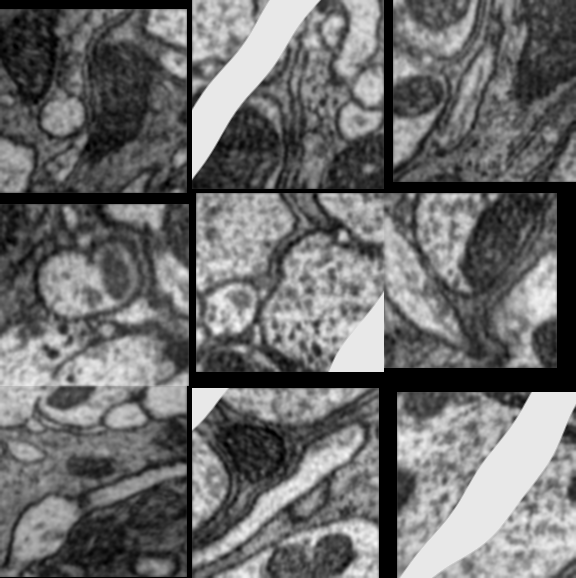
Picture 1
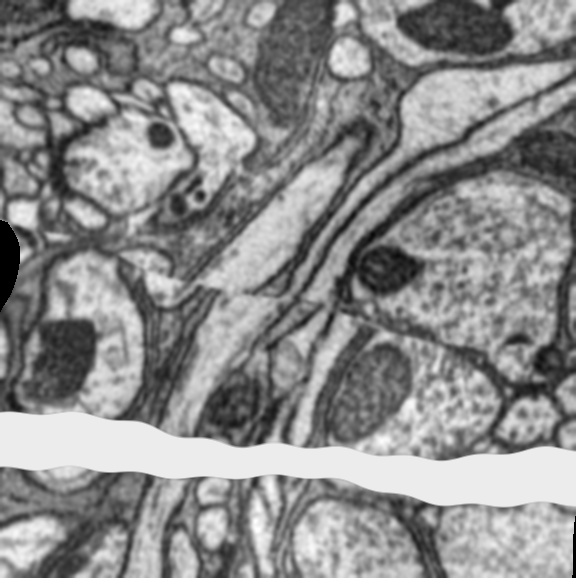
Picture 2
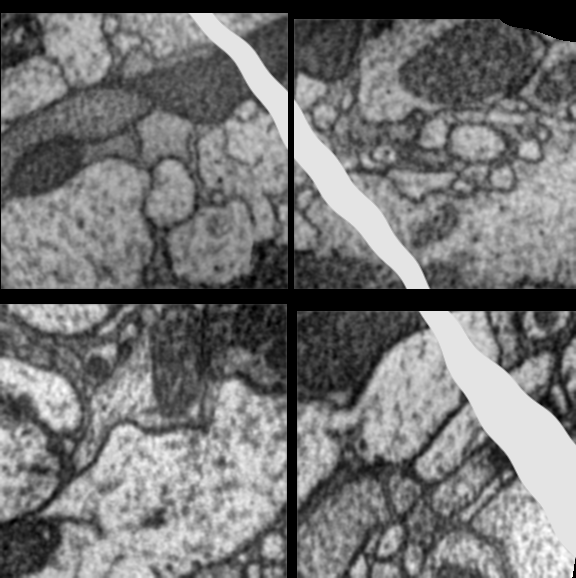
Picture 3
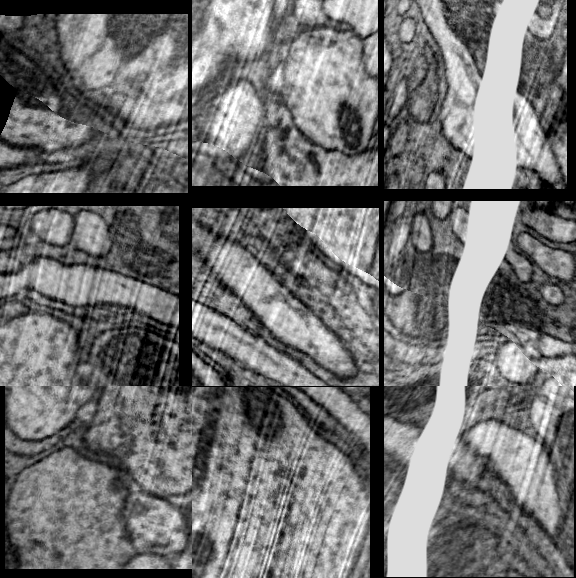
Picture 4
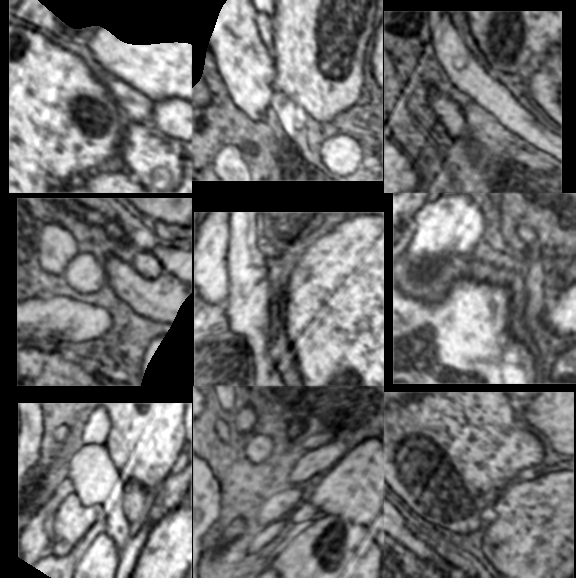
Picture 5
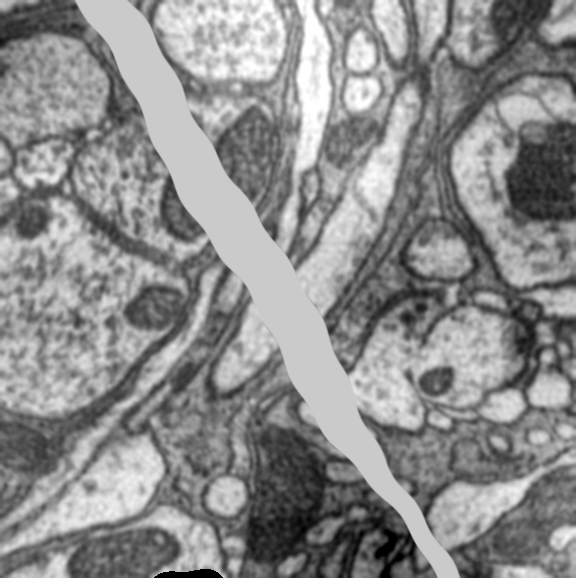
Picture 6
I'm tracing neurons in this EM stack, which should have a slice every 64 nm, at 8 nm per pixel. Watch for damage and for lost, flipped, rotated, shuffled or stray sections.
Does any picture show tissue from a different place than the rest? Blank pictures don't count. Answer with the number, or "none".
3

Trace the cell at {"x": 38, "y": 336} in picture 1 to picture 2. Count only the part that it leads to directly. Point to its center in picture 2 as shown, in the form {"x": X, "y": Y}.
{"x": 220, "y": 139}

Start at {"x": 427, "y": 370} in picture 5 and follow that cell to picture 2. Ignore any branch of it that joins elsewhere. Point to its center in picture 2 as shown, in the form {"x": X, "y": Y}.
{"x": 82, "y": 375}

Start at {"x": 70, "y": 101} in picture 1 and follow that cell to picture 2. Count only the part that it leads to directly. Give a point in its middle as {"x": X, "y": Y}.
{"x": 349, "y": 56}

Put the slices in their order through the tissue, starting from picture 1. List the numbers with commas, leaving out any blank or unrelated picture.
1, 5, 4, 6, 2

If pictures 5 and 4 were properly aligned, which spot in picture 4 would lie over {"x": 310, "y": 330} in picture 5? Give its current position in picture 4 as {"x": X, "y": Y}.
{"x": 323, "y": 453}

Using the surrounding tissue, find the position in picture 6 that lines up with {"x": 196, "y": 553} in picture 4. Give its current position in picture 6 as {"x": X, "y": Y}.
{"x": 31, "y": 216}

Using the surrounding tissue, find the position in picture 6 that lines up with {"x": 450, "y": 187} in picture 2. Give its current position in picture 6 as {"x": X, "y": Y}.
{"x": 94, "y": 395}

